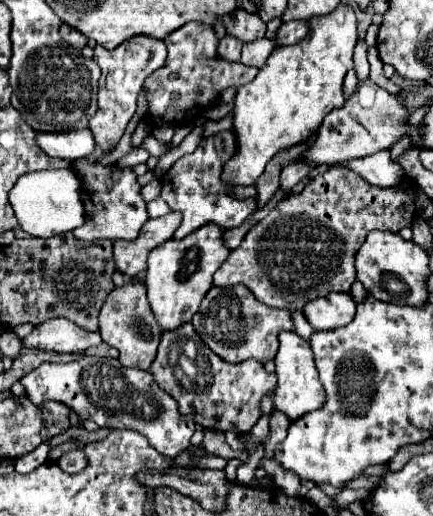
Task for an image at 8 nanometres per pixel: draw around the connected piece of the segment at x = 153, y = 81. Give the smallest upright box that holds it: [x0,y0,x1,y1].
[142,22,258,126]

